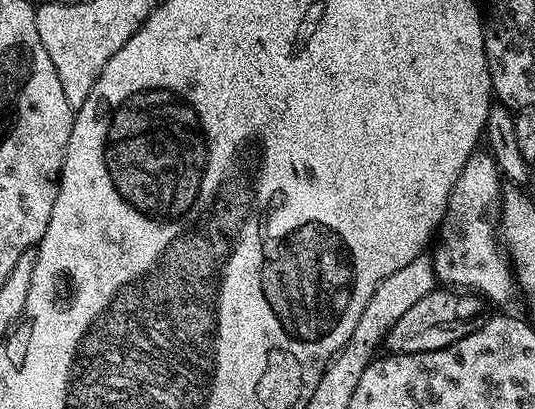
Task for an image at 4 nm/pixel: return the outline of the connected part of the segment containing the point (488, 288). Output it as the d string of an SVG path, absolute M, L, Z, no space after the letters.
M477 150L465 162L449 194L447 209L443 215L443 221L439 223L438 233L433 240L433 251L430 253L431 265L435 267L435 279L440 285L452 290L470 292L484 301L492 300L495 304L505 303L511 295L516 295L517 292L515 273L497 235L497 209L503 198L503 189L499 167L494 157L491 156L490 151Z

